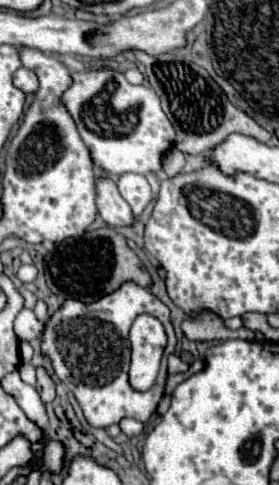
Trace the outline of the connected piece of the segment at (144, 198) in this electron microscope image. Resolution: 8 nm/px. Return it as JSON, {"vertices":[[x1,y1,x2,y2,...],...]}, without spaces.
{"vertices":[[123,174,123,176,119,176,117,186,119,186,121,196,123,196,123,198,127,200,127,204,131,206,133,216,139,218,141,212,145,210,145,206,147,206,147,204,151,202,151,198,153,198,147,178,145,178,143,174]]}

